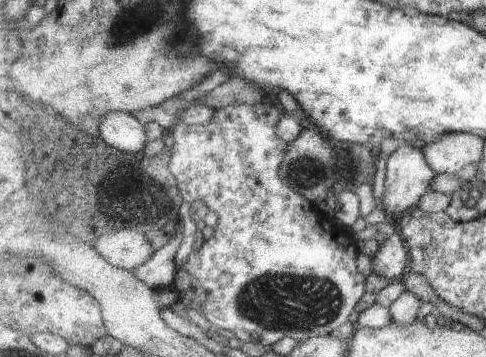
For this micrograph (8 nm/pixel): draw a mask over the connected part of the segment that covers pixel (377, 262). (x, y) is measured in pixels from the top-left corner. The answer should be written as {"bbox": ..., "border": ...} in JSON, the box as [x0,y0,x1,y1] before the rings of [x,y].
{"bbox":[373,233,411,282],"border":[[[395,233],[380,245],[378,252],[373,257],[373,265],[375,271],[390,282],[405,273],[409,260],[411,260],[409,245],[402,235]]]}

